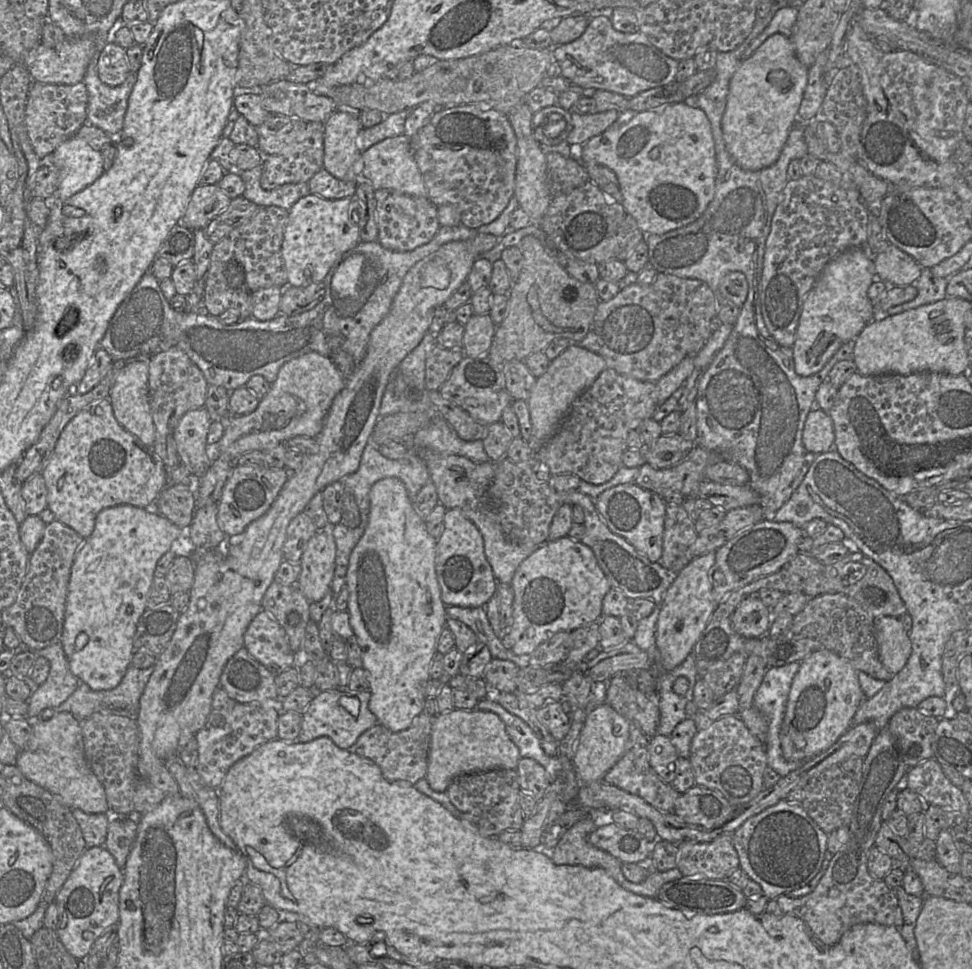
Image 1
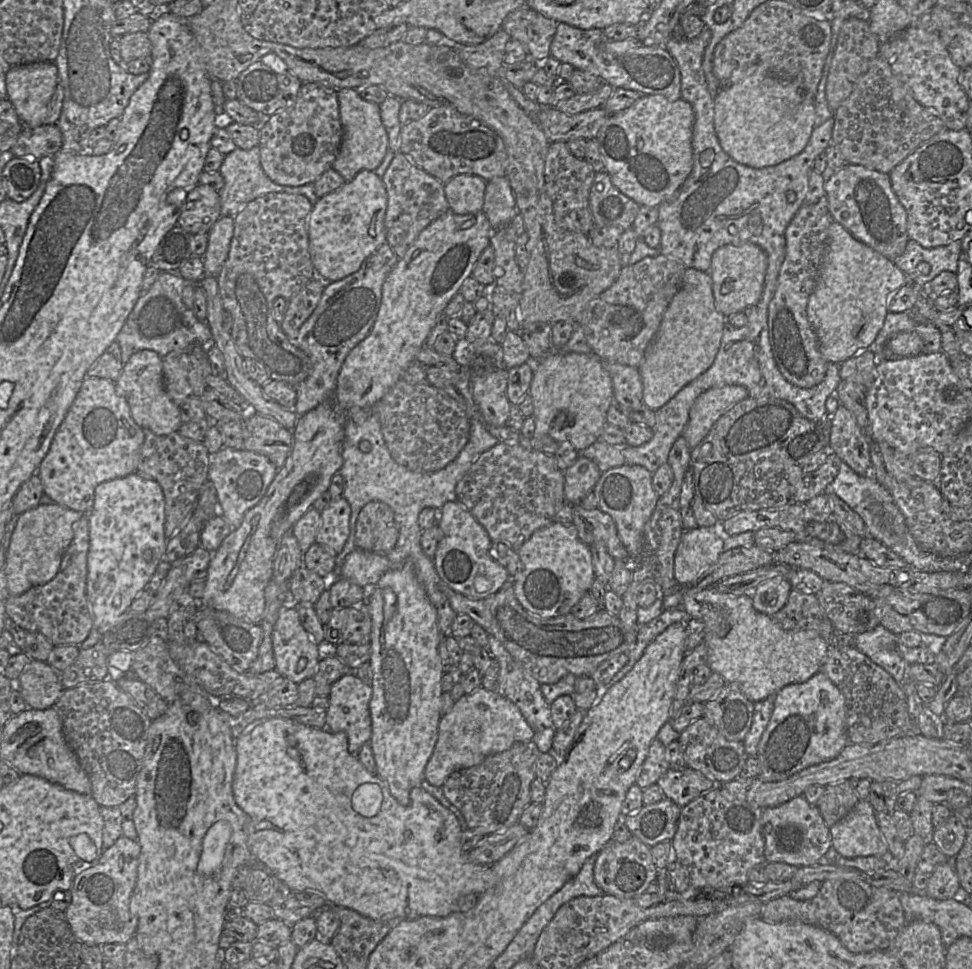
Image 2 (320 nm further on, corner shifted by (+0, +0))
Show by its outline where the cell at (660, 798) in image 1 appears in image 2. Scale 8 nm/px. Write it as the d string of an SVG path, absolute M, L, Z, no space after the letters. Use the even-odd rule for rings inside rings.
M689 767L669 769L656 783L662 789L664 798L672 800L680 808L718 786L701 772Z

